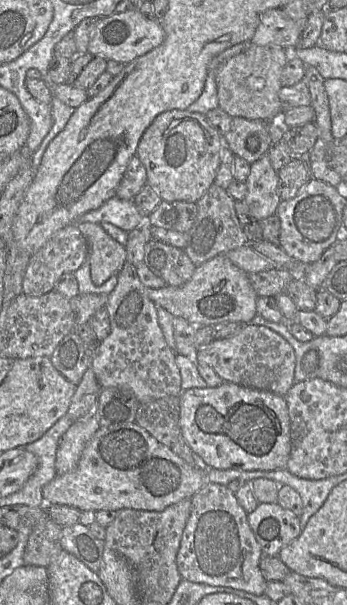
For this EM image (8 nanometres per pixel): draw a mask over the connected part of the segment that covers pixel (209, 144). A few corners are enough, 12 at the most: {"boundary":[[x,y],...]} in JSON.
{"boundary":[[159,114],[136,155],[167,202],[197,203],[224,136],[206,114]]}

